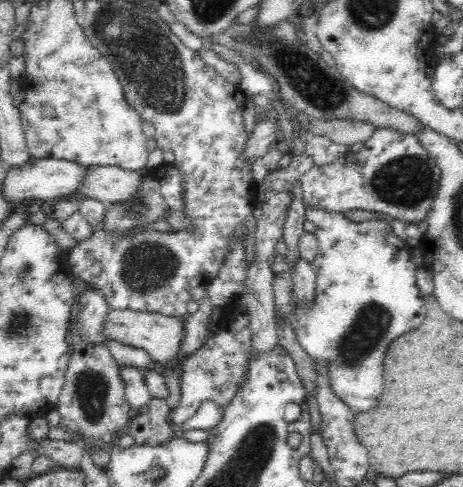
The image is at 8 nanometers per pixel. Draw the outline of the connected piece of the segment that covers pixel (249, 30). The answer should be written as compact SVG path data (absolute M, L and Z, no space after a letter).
M282 20L278 26L257 26L255 21L247 25L234 24L230 28L220 31L212 38L213 43L222 44L234 52L238 52L244 62L251 63L259 70L273 76L276 82L278 93L278 101L285 104L288 108L294 110L299 115L304 115L306 118L316 119L316 121L330 120L348 120L359 121L372 125L376 129L392 129L400 135L420 135L426 126L423 126L410 113L404 113L398 108L392 108L384 104L381 100L374 99L373 96L362 94L358 89L355 89L344 77L341 76L338 69L329 67L322 59L321 55L317 55L308 47L308 43L304 42L294 23L287 20Z

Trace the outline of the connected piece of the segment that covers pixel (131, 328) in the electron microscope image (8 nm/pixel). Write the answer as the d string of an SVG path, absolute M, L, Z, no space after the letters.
M109 309L103 322L106 340L115 340L136 349L144 349L151 356L152 361L163 365L172 365L175 362L183 332L181 318L132 309Z

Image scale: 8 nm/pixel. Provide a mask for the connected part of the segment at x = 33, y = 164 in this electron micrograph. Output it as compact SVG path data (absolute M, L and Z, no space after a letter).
M32 159L18 168L6 168L7 176L4 180L4 199L10 206L15 202L26 200L26 198L38 198L38 200L52 200L66 198L80 193L79 187L87 174L86 167L81 164L66 160L55 159Z

